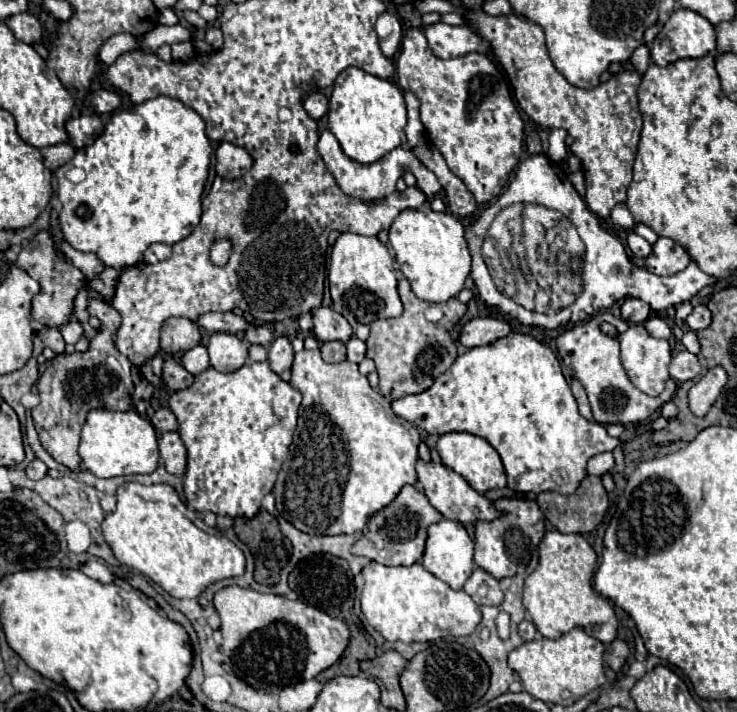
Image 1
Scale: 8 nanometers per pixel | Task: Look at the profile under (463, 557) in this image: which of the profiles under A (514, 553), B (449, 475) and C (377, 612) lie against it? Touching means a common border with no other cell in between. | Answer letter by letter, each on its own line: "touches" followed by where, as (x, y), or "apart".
A: touches (473, 550)
B: touches (456, 521)
C: touches (439, 578)

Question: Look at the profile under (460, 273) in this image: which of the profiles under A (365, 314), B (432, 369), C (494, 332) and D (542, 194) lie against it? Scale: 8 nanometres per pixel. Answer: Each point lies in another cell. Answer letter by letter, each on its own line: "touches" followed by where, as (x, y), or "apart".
A: touches (393, 256)
B: touches (414, 291)
C: apart
D: touches (469, 250)

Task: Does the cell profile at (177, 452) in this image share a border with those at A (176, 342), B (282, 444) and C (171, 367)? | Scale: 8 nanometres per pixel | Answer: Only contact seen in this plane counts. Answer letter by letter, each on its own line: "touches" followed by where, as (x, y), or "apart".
A: apart
B: touches (186, 452)
C: apart

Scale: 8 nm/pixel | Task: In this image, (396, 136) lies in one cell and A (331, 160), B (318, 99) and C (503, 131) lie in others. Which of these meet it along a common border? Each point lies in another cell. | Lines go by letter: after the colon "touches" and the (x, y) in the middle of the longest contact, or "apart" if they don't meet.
A: touches (353, 158)
B: touches (328, 103)
C: touches (398, 85)

